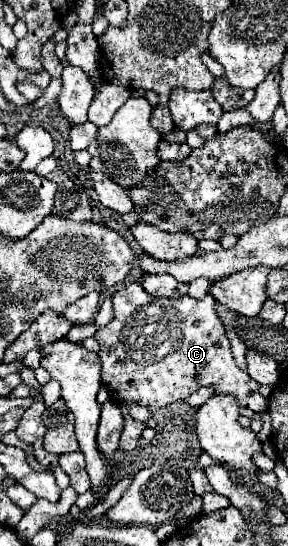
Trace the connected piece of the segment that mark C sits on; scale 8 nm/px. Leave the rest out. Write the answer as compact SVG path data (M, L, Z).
M135 283L114 292L114 318L96 332L96 340L100 342L102 382L120 404L124 416L120 449L132 451L138 447L139 438L147 427L128 414L128 402L160 408L176 400L186 400L200 386L216 386L216 392L236 396L240 404L250 410L268 408L268 400L258 392L258 384L234 364L226 328L214 310L216 300L210 292L206 294L208 296L202 300L194 300L188 294L176 300L156 298Z

